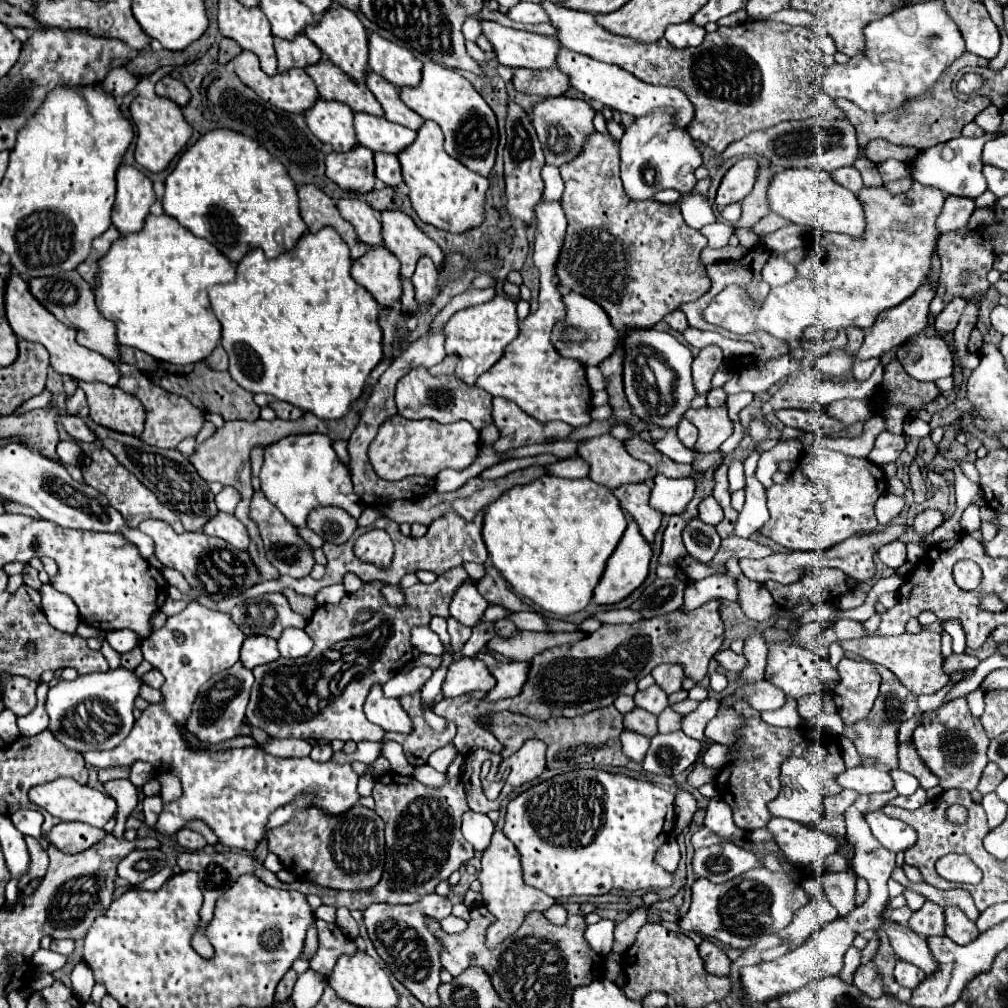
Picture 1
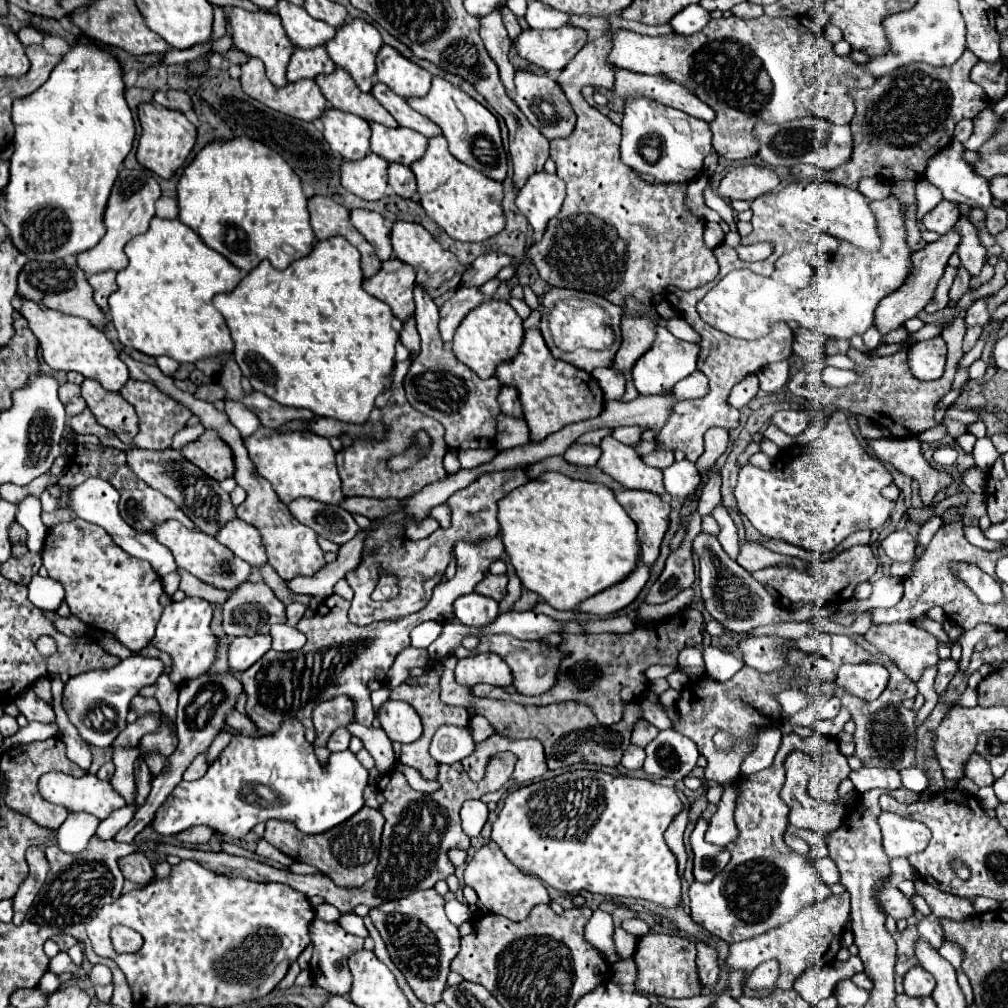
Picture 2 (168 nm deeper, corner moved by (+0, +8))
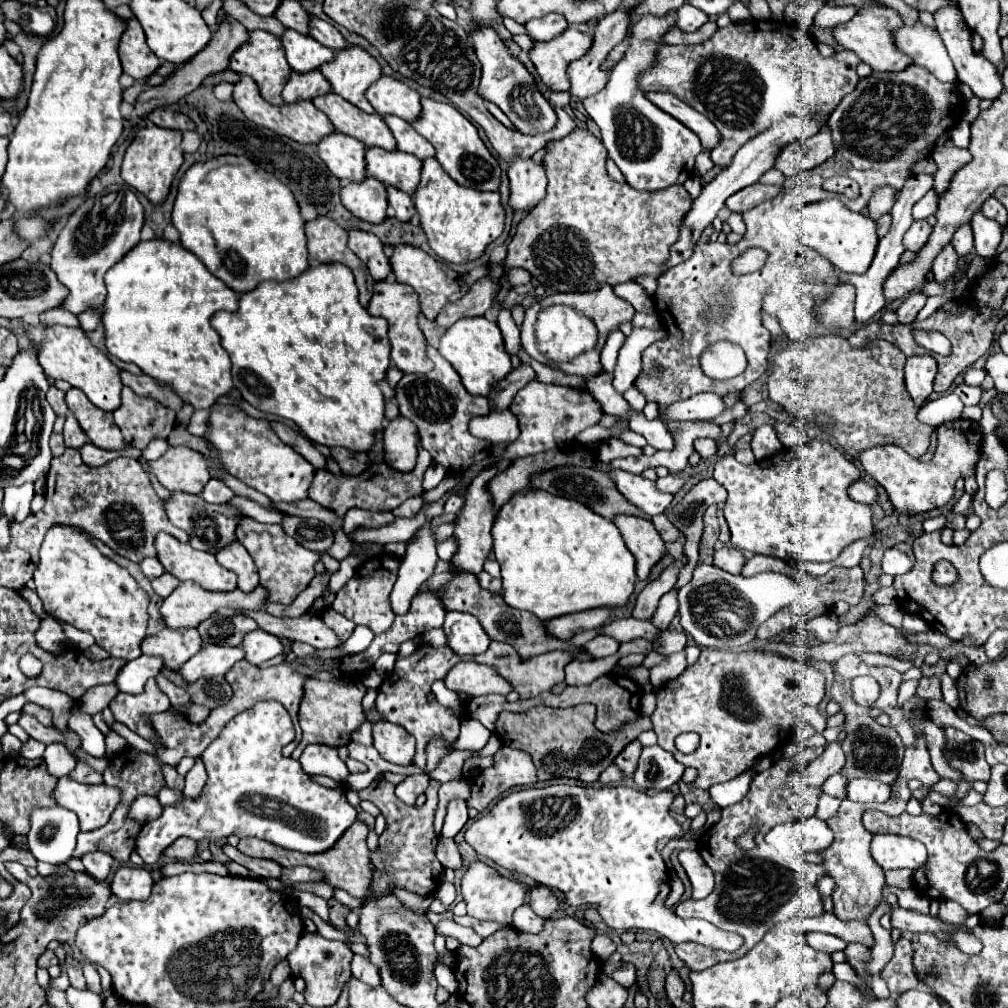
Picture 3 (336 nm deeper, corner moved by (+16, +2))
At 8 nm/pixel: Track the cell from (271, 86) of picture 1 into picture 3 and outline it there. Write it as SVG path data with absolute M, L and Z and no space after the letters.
M242 76L240 82L234 84L234 90L232 90L232 98L234 98L234 104L244 112L244 116L248 120L252 120L254 124L258 126L264 126L268 130L274 130L276 134L282 134L282 136L288 136L296 142L302 142L302 144L316 144L320 142L322 136L326 136L328 132L334 132L334 126L332 122L320 112L314 108L312 102L308 100L298 100L294 104L282 104L282 106L272 106L268 104L258 88L256 88L256 82L250 78L250 76Z

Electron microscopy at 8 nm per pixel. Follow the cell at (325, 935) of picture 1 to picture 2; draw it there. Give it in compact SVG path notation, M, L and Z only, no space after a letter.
M318 918L310 924L310 938L312 938L312 946L314 946L314 954L312 954L312 960L310 960L310 972L312 972L314 982L330 994L346 996L348 990L352 988L352 974L348 970L348 958L354 952L362 950L364 940L348 934L336 922L322 922Z

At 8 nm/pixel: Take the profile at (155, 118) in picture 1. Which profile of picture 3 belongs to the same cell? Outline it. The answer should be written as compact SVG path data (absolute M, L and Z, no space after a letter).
M146 124L136 130L136 136L132 144L128 146L124 160L122 160L122 180L148 196L154 204L162 202L168 196L170 184L182 166L182 148L180 148L182 134L178 130L168 130L168 128L158 128L154 124Z

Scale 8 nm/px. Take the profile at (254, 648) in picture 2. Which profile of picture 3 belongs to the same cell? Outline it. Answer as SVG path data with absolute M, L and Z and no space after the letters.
M204 646L192 660L184 664L184 668L180 668L180 674L188 682L224 676L240 660L244 660L244 650L240 646Z

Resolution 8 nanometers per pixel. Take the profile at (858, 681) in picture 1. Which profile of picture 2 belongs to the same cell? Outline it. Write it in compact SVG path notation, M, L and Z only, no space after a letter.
M844 664L836 672L836 684L862 700L876 700L888 686L888 670L882 664Z

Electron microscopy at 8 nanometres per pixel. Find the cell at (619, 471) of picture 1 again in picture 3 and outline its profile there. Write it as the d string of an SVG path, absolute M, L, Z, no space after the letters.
M610 468L608 472L610 480L616 484L618 492L636 508L640 508L642 512L654 516L654 514L662 514L666 510L666 506L672 502L672 494L662 494L656 490L656 484L650 480L644 480L638 474L630 474L618 468Z

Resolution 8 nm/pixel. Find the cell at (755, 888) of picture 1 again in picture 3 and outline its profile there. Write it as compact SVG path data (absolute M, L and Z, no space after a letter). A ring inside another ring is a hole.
M780 758L770 766L768 770L756 774L750 782L748 794L734 806L722 810L722 818L718 824L708 828L702 838L698 840L698 852L704 858L704 862L714 870L716 886L710 896L702 900L688 898L684 902L678 902L676 914L680 918L704 918L712 924L716 924L720 930L740 934L744 938L744 944L736 952L720 952L714 948L706 948L696 942L682 942L676 946L676 954L680 960L684 960L692 970L704 970L718 962L736 960L744 956L756 942L762 940L762 936L780 920L788 920L794 914L790 914L790 908L804 908L804 914L822 914L822 900L820 892L816 888L816 880L820 876L826 876L824 868L820 864L810 864L804 860L792 860L792 862L774 862L768 844L764 842L764 834L782 822L790 820L802 820L816 812L818 804L818 788L806 788L800 792L792 792L790 788L790 760ZM750 828L758 828L754 840L756 848L744 850L738 846L738 838L748 832Z

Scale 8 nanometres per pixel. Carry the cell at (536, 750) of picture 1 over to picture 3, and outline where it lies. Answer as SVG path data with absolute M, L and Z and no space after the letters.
M502 746L494 754L494 764L484 768L476 778L472 778L468 806L482 812L490 800L498 798L512 786L528 786L536 782L536 768L532 758L516 748Z

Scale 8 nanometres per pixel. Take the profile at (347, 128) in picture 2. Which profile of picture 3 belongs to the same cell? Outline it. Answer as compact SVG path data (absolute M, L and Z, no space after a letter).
M338 130L324 136L318 144L318 156L324 160L328 170L344 182L364 180L366 164L364 150L366 146L360 140L352 140L352 136L342 134Z

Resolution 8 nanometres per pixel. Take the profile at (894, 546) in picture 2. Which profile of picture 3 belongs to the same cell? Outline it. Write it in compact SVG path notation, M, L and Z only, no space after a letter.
M886 548L884 550L884 556L882 556L882 572L884 574L898 576L898 574L908 572L910 568L912 568L912 562L902 550L898 550L898 548Z

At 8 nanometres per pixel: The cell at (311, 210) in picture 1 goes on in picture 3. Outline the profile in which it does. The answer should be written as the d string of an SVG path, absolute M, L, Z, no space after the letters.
M326 216L308 220L304 224L304 232L306 232L306 240L308 240L310 262L314 262L314 264L324 264L324 262L346 264L354 272L356 286L360 292L358 300L366 308L368 300L372 296L374 278L370 276L364 262L346 246L348 232Z

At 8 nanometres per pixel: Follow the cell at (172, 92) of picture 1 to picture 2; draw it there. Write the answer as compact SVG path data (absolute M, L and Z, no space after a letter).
M160 90L154 94L154 102L168 110L178 110L178 112L192 110L192 102L190 102L188 94L180 92L180 90Z

